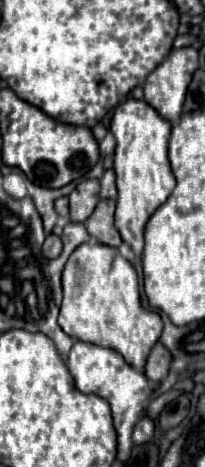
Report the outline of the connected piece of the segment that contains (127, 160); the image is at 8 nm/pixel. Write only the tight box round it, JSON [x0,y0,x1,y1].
[111,100,175,258]

